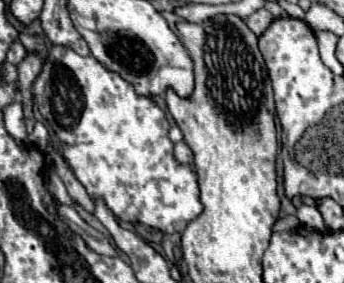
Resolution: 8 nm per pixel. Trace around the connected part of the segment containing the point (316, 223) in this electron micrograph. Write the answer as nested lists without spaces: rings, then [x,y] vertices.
[[[301,206],[299,210],[297,210],[297,218],[299,218],[299,222],[307,228],[307,230],[311,230],[311,232],[327,232],[327,226],[325,226],[325,222],[323,222],[323,216],[319,214],[319,210],[315,208],[315,206]]]

